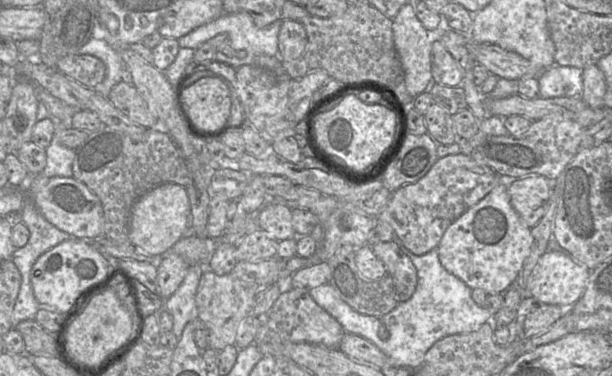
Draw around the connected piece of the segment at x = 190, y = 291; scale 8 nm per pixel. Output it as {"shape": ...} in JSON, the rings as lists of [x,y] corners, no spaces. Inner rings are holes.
{"shape":[[[205,264],[189,265],[181,285],[164,300],[163,309],[172,315],[172,332],[178,338],[181,337],[187,323],[197,318],[196,292],[200,278],[207,269]]]}

